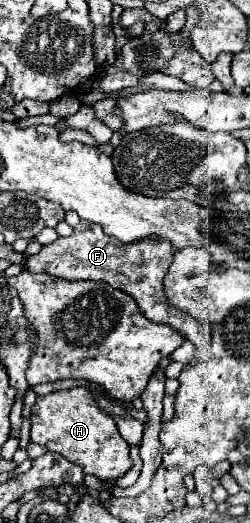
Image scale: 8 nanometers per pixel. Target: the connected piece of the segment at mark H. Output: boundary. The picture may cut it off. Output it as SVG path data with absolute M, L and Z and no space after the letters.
M84 387L54 391L38 397L32 407L30 437L34 443L42 443L48 451L64 455L68 461L82 465L84 475L96 475L98 479L118 479L132 467L130 447L120 437L116 421L108 415L94 395Z

